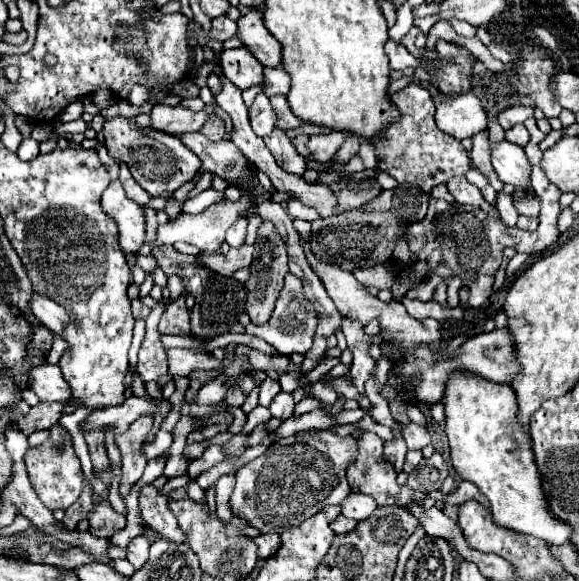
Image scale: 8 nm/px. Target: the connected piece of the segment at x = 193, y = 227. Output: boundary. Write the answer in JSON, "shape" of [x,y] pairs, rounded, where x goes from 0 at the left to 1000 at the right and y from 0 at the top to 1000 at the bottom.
{"shape":[[[423,329],[409,349],[399,349],[399,346],[389,343],[385,349],[375,349],[375,353],[358,356],[358,360],[354,360],[351,367],[344,367],[344,370],[313,367],[313,370],[306,370],[302,377],[292,377],[285,387],[275,387],[275,391],[271,391],[271,401],[268,401],[268,411],[264,411],[264,415],[250,415],[250,418],[240,425],[237,439],[257,439],[268,425],[299,422],[299,418],[306,418],[306,415],[337,422],[337,425],[344,425],[351,435],[371,435],[371,432],[378,432],[378,422],[382,422],[385,411],[389,411],[389,398],[406,384],[406,377],[409,377],[413,370],[423,370],[423,367],[427,367],[427,360],[437,353],[437,343],[440,343],[440,336],[430,332],[430,329]]]}

